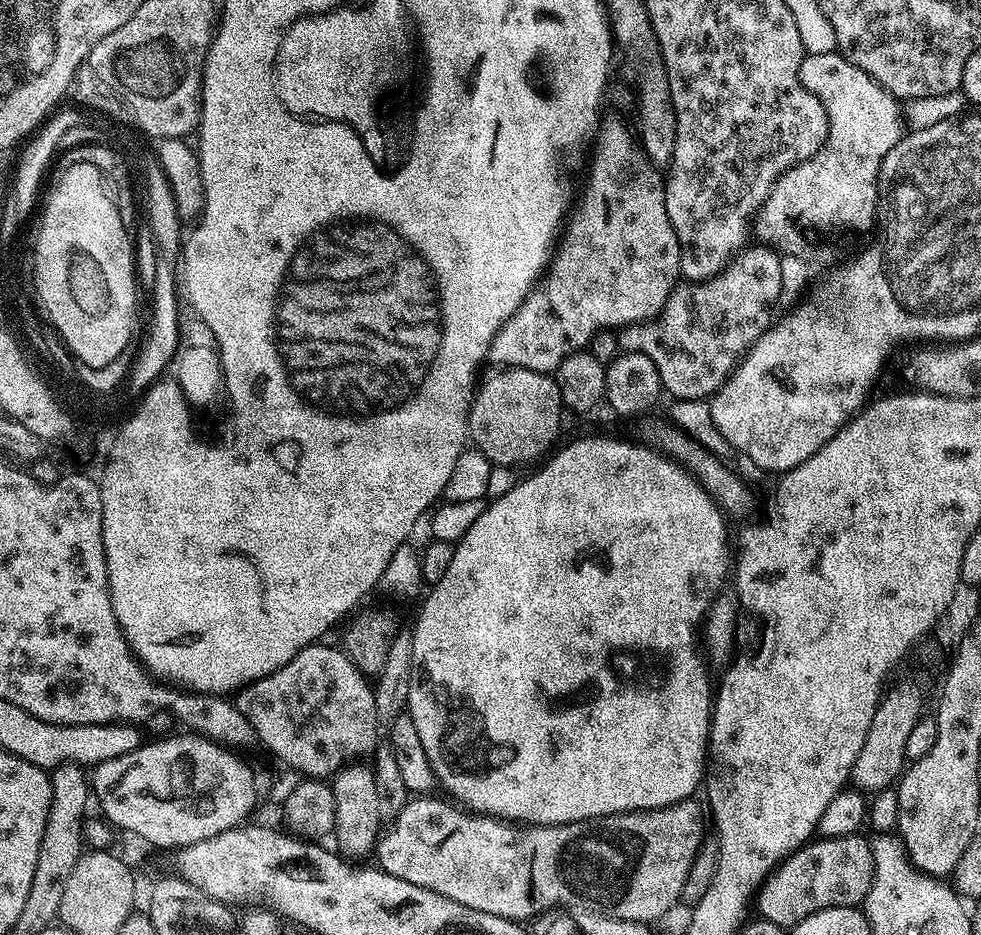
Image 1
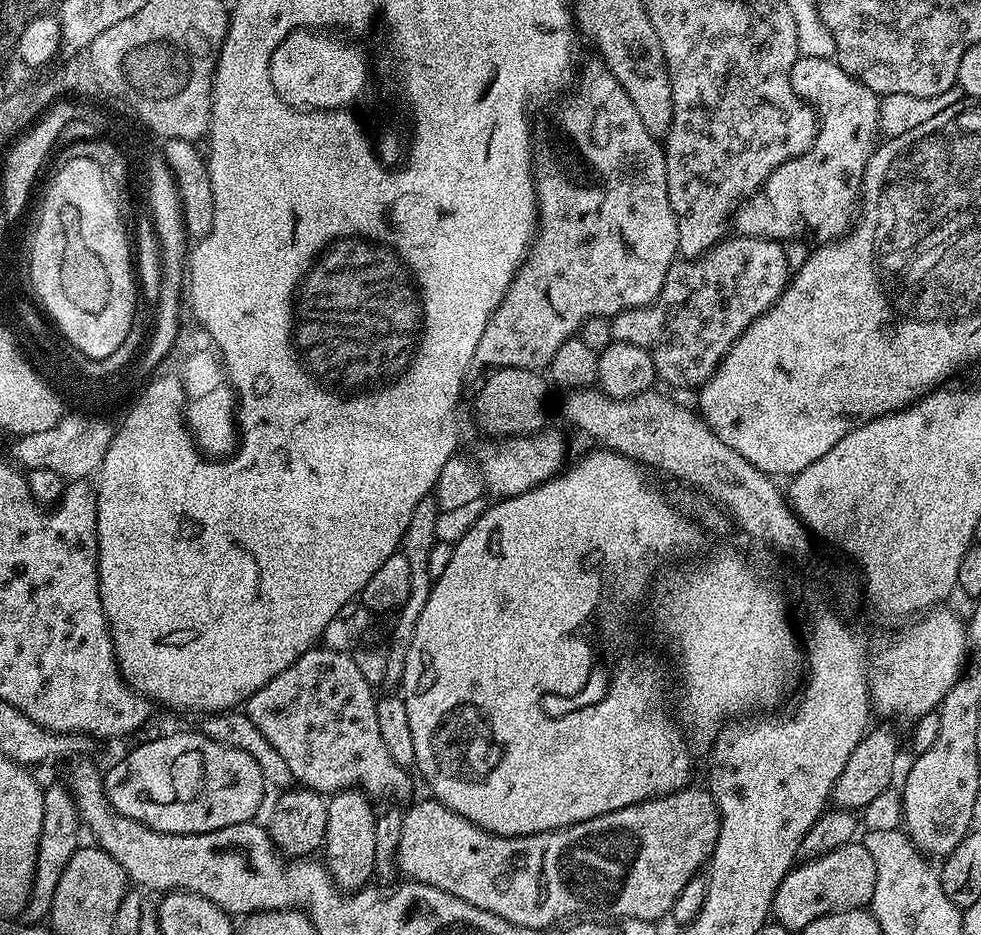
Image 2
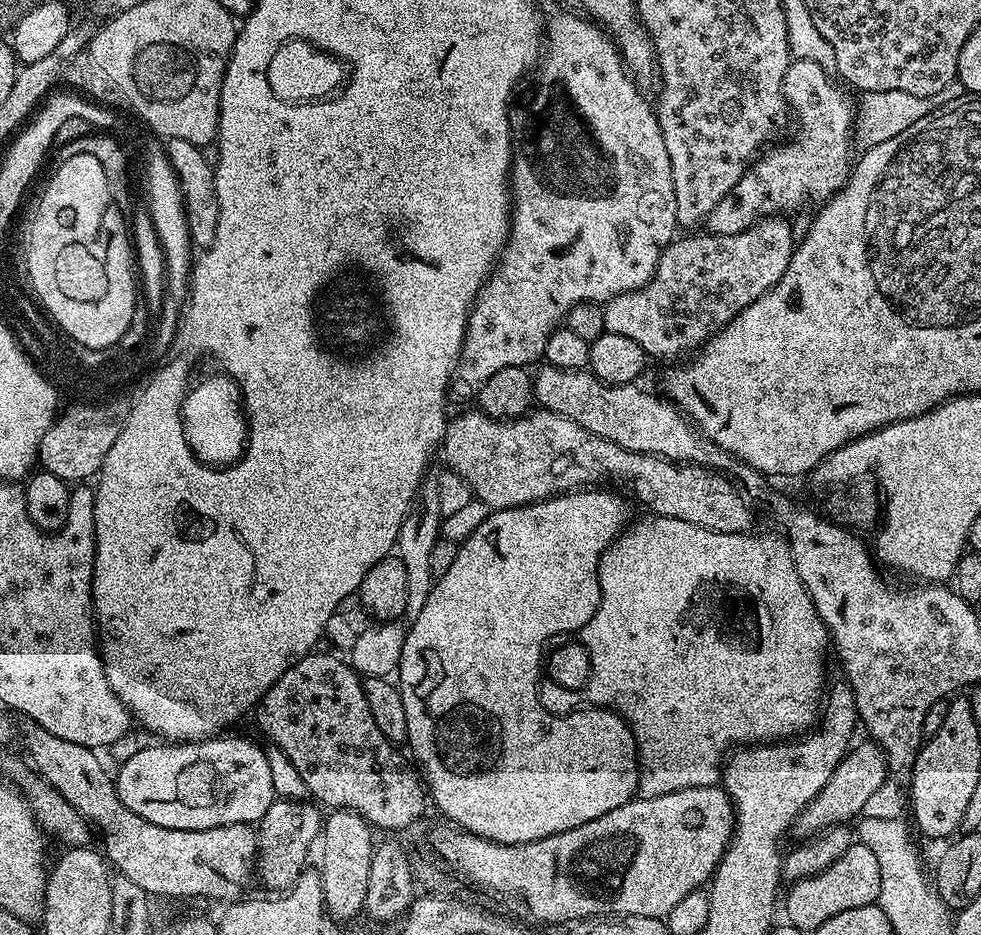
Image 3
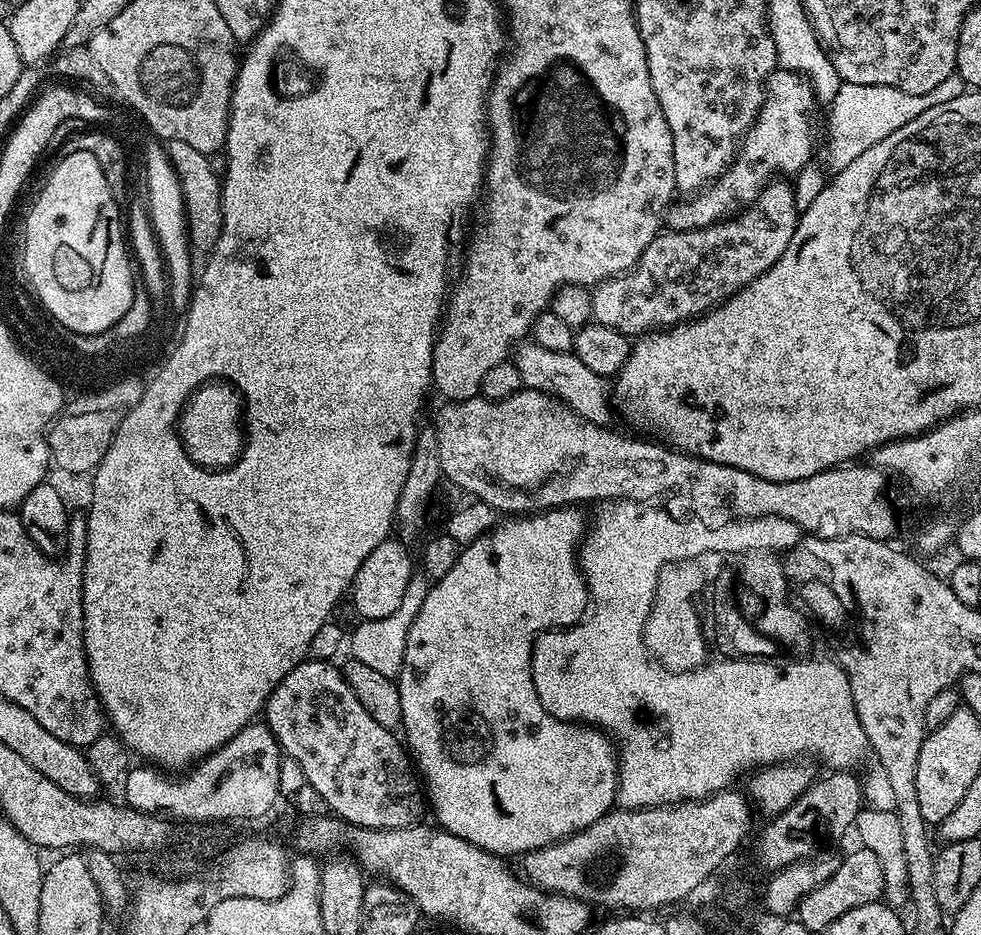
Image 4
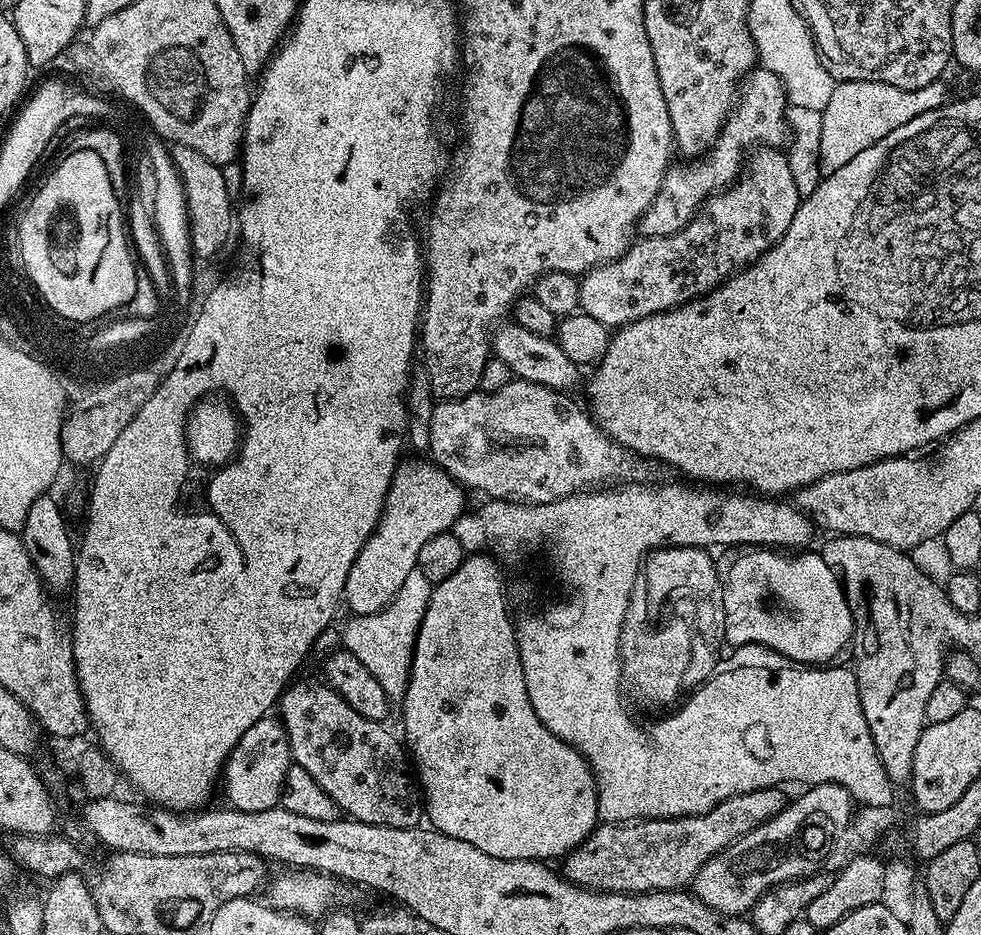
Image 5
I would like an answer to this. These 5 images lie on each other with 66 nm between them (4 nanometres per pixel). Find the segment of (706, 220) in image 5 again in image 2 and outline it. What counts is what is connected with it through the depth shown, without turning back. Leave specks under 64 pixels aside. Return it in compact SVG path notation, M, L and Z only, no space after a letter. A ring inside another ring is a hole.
M732 234L721 240L719 244L715 244L714 247L711 248L709 252L704 253L703 256L696 257L695 260L677 258L666 274L666 282L662 282L662 290L658 294L656 301L652 304L642 306L641 308L627 308L625 312L620 312L617 316L611 317L613 341L633 343L634 346L642 346L642 350L646 350L651 354L652 361L656 367L656 375L661 381L665 380L666 383L673 384L676 388L699 389L700 385L704 384L716 373L716 368L724 361L724 355L732 349L737 338L739 338L766 309L772 307L776 299L778 299L785 288L787 288L790 279L790 267L788 268L788 256L784 253L784 248L785 245L779 240L768 240L764 236L737 236Z

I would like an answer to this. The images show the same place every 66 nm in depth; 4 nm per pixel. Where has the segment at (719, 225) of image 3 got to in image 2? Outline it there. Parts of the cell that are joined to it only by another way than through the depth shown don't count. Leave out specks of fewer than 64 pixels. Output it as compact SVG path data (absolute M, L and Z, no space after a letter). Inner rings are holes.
M800 55L792 67L792 85L799 96L816 110L818 127L816 141L806 154L778 166L770 178L760 187L760 191L743 200L737 207L730 224L737 236L764 236L768 240L800 240L809 236L817 245L828 244L848 235L857 219L856 203L862 200L864 171L868 159L878 147L876 135L881 135L880 103L877 96L860 80L855 80L835 59Z

